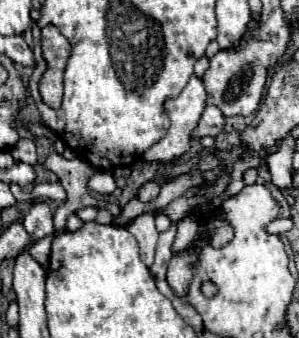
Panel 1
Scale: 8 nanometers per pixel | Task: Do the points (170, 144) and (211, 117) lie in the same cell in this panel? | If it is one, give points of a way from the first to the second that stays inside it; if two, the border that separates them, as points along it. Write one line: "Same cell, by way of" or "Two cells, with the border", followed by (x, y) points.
Two cells, with the border (193, 139), (192, 132), (194, 132), (194, 128), (198, 125), (198, 120), (200, 120), (200, 116), (207, 105)

